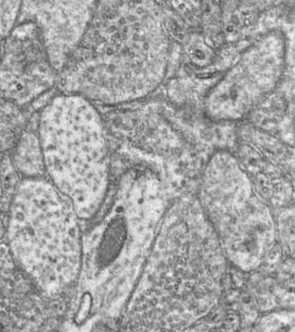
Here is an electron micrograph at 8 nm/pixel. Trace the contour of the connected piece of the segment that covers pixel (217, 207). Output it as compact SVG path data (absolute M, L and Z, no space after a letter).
M217 150L211 156L203 172L197 196L209 220L217 231L223 252L229 264L239 268L245 273L259 270L266 253L277 240L274 210L256 194L253 177L241 166L235 152Z

